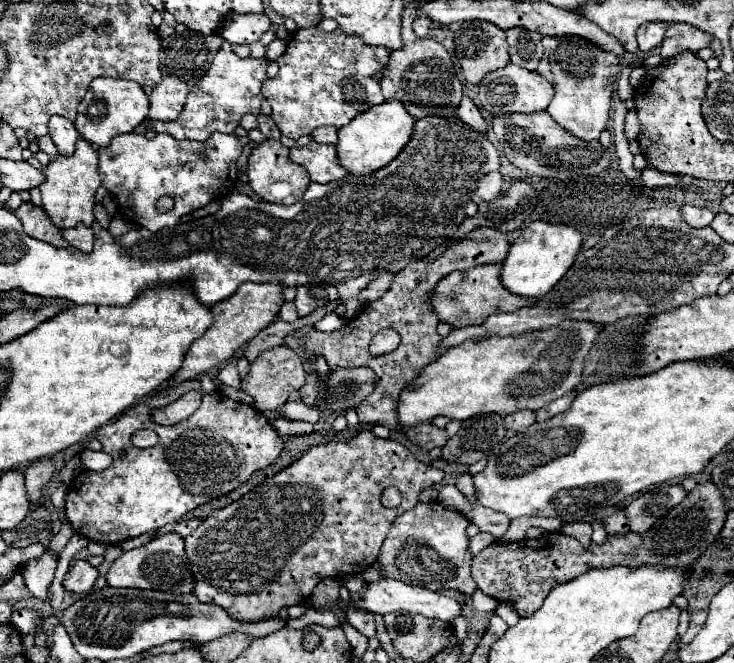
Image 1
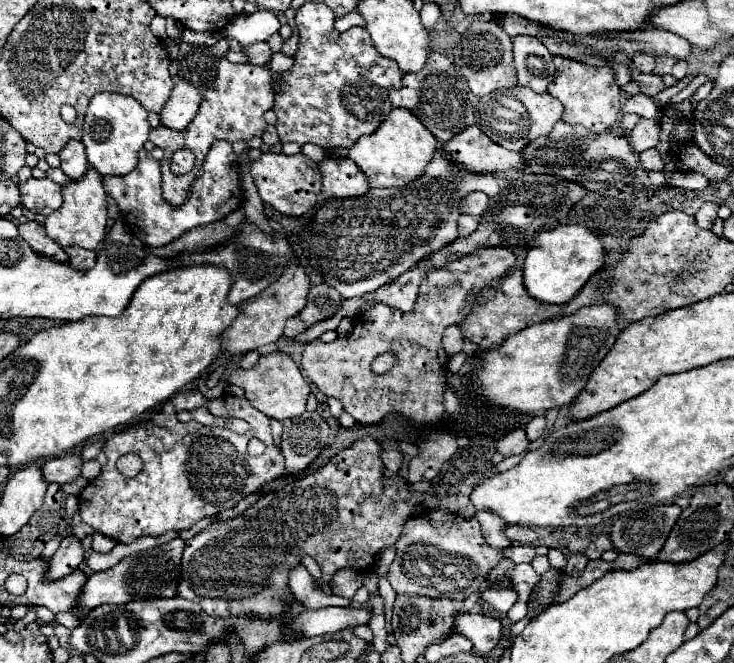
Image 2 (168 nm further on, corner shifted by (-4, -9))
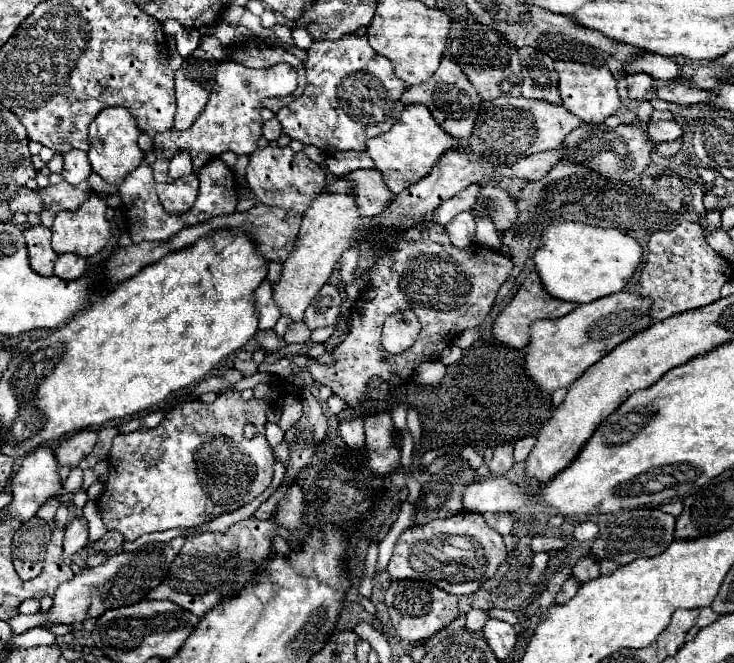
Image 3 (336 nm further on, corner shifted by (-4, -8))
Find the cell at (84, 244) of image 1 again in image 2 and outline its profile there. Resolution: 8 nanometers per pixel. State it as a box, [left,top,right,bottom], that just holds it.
[64,247,96,269]

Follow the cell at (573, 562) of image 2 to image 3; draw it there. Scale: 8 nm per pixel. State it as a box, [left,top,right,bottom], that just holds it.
[556,578,578,604]

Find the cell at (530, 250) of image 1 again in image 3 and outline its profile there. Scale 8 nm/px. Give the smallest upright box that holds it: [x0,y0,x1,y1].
[534,222,642,304]

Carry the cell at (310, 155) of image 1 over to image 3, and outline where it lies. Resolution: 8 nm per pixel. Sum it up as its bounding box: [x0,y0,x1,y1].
[346,170,396,216]

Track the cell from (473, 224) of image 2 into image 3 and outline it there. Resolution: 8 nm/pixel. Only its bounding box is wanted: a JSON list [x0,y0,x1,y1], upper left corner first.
[444,212,476,246]

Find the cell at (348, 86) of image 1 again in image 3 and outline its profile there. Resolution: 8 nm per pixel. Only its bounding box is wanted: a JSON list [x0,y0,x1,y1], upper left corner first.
[276,34,406,154]

